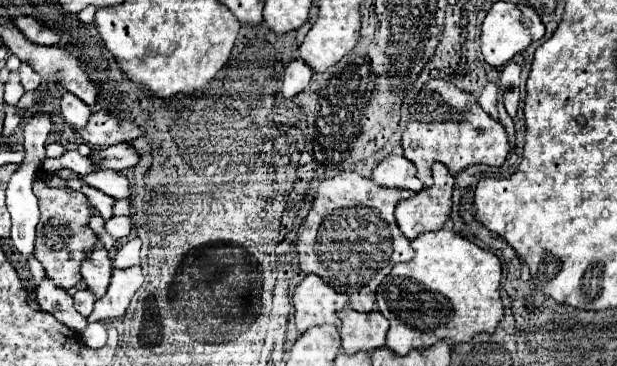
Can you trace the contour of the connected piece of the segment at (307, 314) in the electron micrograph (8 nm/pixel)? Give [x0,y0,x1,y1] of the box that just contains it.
[292,275,348,333]

